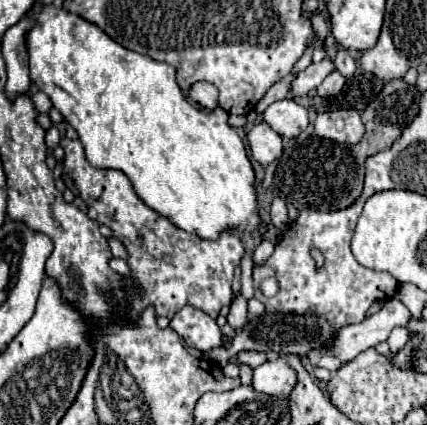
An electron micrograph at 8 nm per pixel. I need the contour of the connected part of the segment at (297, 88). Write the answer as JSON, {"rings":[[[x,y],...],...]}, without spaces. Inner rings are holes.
{"rings":[[[322,59],[320,63],[312,63],[308,69],[304,69],[296,81],[292,83],[292,97],[306,95],[310,89],[316,89],[332,71],[336,71],[336,65],[332,59]]]}

